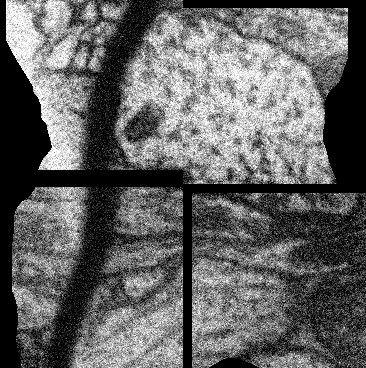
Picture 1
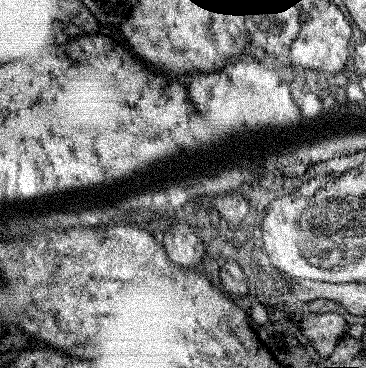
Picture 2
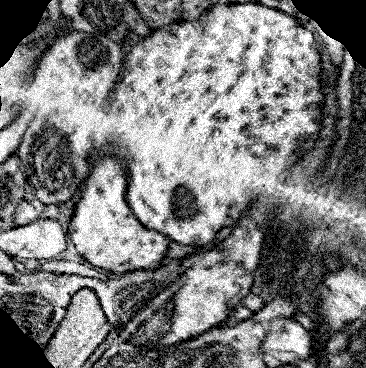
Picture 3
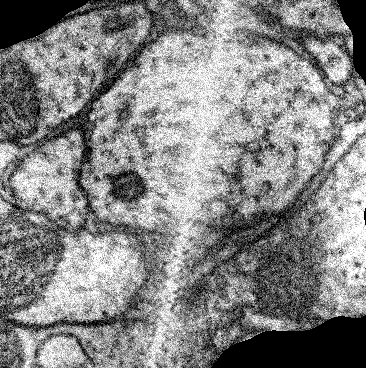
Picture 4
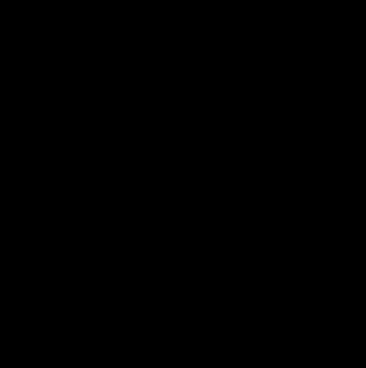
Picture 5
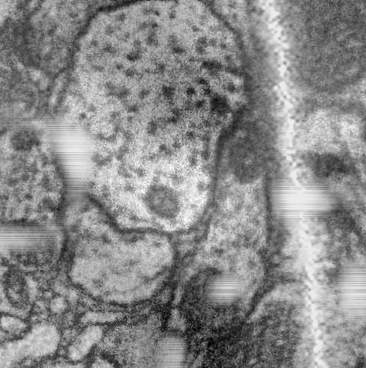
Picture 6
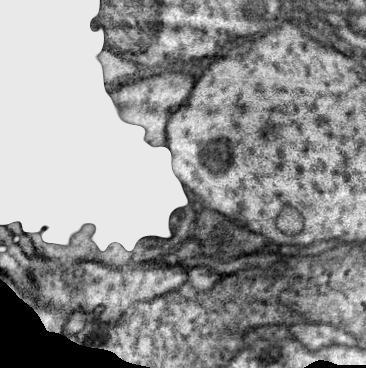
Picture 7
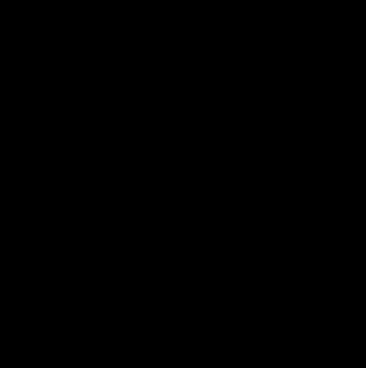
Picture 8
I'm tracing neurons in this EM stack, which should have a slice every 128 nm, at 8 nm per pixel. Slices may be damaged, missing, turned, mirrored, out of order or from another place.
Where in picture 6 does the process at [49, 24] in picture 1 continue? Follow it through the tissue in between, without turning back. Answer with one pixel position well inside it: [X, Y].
[16, 326]

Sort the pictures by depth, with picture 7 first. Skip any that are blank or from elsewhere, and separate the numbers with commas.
7, 4, 3, 6, 1, 2

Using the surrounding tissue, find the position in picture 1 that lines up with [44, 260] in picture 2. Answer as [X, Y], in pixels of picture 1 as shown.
[301, 286]

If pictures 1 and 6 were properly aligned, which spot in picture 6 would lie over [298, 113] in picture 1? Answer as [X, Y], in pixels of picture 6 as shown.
[148, 20]

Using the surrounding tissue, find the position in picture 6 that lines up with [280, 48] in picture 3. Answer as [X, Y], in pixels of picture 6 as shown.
[187, 28]

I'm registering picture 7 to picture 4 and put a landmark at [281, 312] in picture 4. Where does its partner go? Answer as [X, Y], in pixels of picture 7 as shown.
[312, 322]

